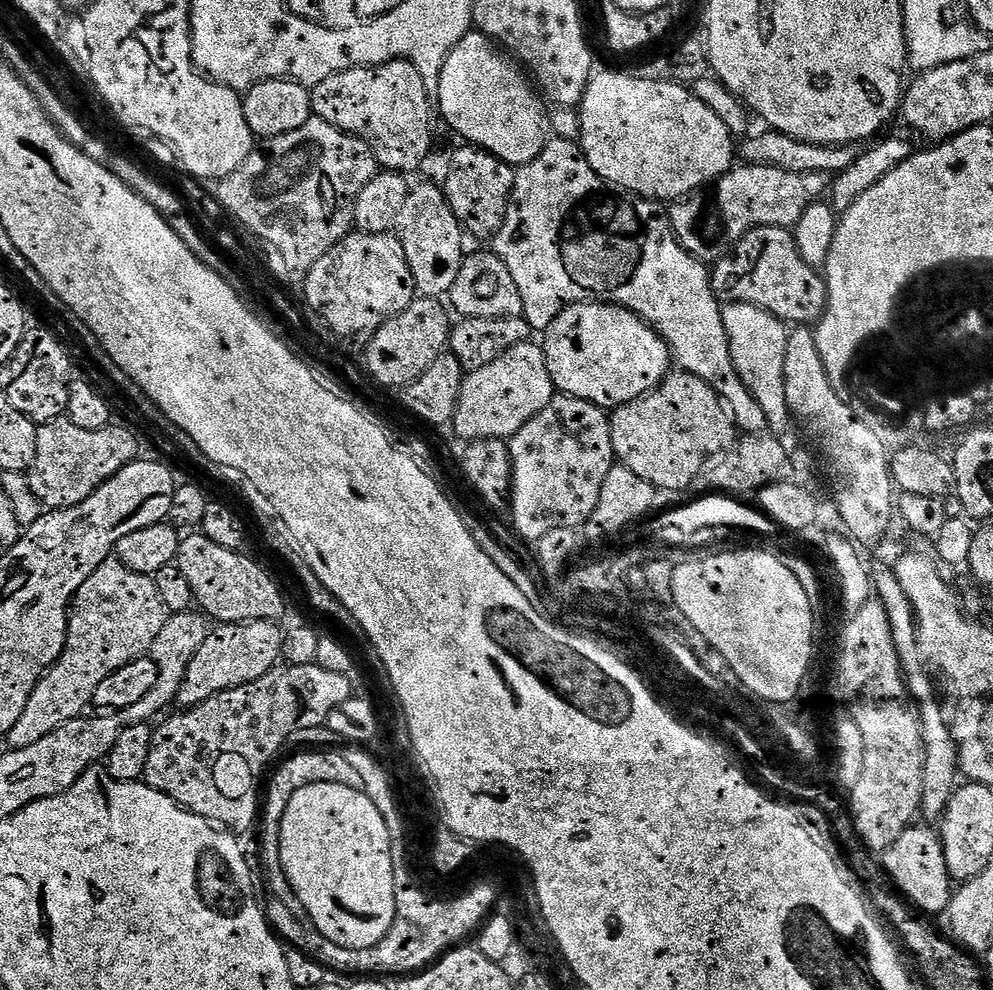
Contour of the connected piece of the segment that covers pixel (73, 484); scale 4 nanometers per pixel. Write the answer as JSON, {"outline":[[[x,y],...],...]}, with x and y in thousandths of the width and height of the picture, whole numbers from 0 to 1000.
{"outline":[[[67,422],[46,425],[38,431],[38,459],[34,459],[32,472],[26,478],[29,495],[39,503],[45,514],[74,513],[87,507],[87,503],[91,503],[91,499],[95,499],[99,491],[115,483],[119,475],[123,475],[138,464],[140,457],[137,456],[140,453],[141,448],[137,445],[136,438],[129,432],[110,430],[97,434],[83,434],[82,431],[75,430]]]}

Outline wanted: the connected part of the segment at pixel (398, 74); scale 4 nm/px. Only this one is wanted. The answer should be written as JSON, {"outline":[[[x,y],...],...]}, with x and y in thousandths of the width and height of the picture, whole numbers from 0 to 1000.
{"outline":[[[392,61],[390,65],[335,73],[332,79],[317,85],[313,90],[313,95],[316,116],[332,123],[332,127],[369,143],[369,147],[373,147],[380,167],[384,171],[415,176],[418,170],[426,168],[427,161],[435,154],[437,101],[429,91],[429,83],[425,75],[421,75],[419,68],[411,61]]]}

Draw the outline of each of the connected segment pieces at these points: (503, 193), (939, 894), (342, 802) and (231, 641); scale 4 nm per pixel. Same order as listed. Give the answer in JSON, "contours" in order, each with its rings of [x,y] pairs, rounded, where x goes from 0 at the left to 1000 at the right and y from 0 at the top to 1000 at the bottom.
{"contours":[[[[463,147],[451,166],[451,179],[445,182],[447,198],[453,204],[453,212],[463,221],[472,239],[494,243],[502,236],[512,215],[516,189],[520,186],[517,167],[503,162],[497,156],[478,147]]],[[[925,834],[913,836],[908,846],[904,846],[904,851],[900,851],[900,855],[896,855],[893,861],[889,862],[888,877],[896,889],[898,884],[897,892],[915,914],[921,915],[927,922],[951,923],[959,911],[961,890],[953,875],[953,863],[947,849],[946,839],[939,834],[931,835],[935,836],[925,836]]],[[[320,790],[304,795],[304,798],[300,798],[296,802],[296,806],[292,808],[283,834],[282,867],[284,879],[288,883],[294,902],[310,920],[314,934],[332,952],[336,952],[336,956],[344,956],[348,960],[369,960],[381,956],[381,952],[385,952],[385,947],[389,947],[389,943],[399,926],[399,888],[397,887],[397,871],[394,869],[394,853],[393,839],[389,836],[389,826],[382,820],[381,814],[374,809],[368,799],[362,800],[352,794],[344,794],[336,790]]],[[[253,626],[246,630],[223,629],[215,633],[195,663],[195,669],[189,671],[187,685],[177,702],[177,711],[185,717],[194,715],[207,709],[207,705],[216,705],[216,701],[248,693],[279,674],[286,661],[287,635],[281,632],[272,626]]]]}

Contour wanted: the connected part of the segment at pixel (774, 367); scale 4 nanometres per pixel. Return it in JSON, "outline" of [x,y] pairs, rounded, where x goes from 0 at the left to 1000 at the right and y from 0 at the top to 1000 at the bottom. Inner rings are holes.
{"outline":[[[732,307],[728,310],[728,328],[735,345],[736,361],[744,381],[759,399],[760,405],[771,418],[774,437],[791,439],[798,427],[798,419],[793,408],[789,372],[795,334],[790,325],[757,307]]]}

